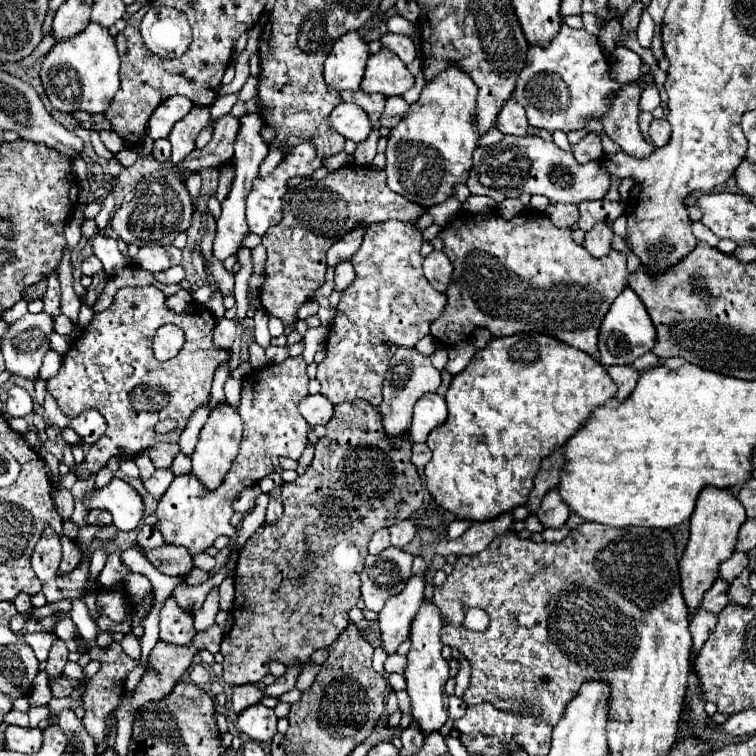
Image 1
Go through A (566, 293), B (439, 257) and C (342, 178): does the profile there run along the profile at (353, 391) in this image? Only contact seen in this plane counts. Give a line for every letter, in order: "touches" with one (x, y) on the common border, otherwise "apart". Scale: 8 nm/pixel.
A: touches (440, 313)
B: touches (428, 280)
C: touches (391, 219)

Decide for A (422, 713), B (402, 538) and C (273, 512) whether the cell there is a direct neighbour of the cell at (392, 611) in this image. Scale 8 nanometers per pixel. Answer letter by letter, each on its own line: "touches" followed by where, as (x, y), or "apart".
A: touches (414, 617)
B: apart
C: apart

